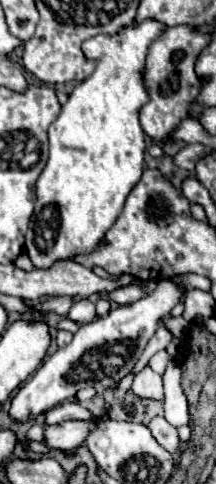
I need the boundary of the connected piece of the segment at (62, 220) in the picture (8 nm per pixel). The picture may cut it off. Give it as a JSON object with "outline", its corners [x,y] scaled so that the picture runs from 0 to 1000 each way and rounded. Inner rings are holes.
{"outline":[[[657,41],[556,58],[528,74],[454,70],[380,91],[389,116],[435,124],[444,140],[333,186],[278,240],[222,264],[231,326],[167,376],[167,434],[120,479],[120,521],[167,554],[222,554],[241,541],[315,537],[352,521],[426,521],[565,438],[602,393],[639,380],[676,310],[676,281],[648,264],[639,231],[694,207],[657,149],[676,136],[676,107],[750,66],[769,66],[769,54],[731,50],[731,41]]]}

